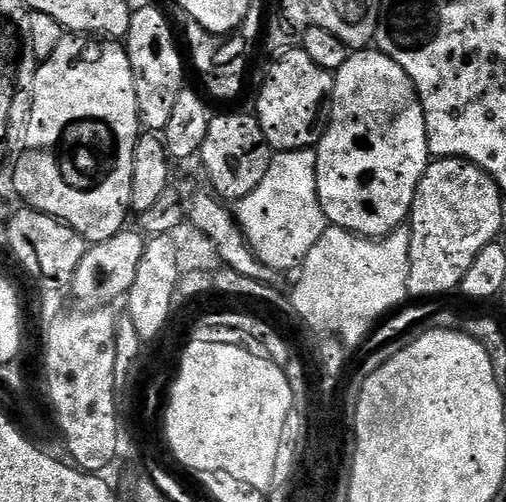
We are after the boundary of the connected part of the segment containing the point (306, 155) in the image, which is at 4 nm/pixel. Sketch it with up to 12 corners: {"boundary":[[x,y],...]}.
{"boundary":[[315,150],[276,153],[234,203],[251,251],[302,266],[329,225]]}

